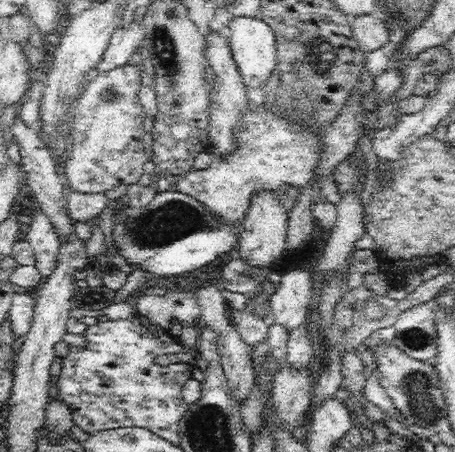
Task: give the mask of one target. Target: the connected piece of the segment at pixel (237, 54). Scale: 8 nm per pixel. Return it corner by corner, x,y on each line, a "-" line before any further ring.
234,16
230,20
229,27
232,31
228,39
229,48
232,50
232,58
240,71
244,86
258,88
277,68
276,36
270,26
259,17

